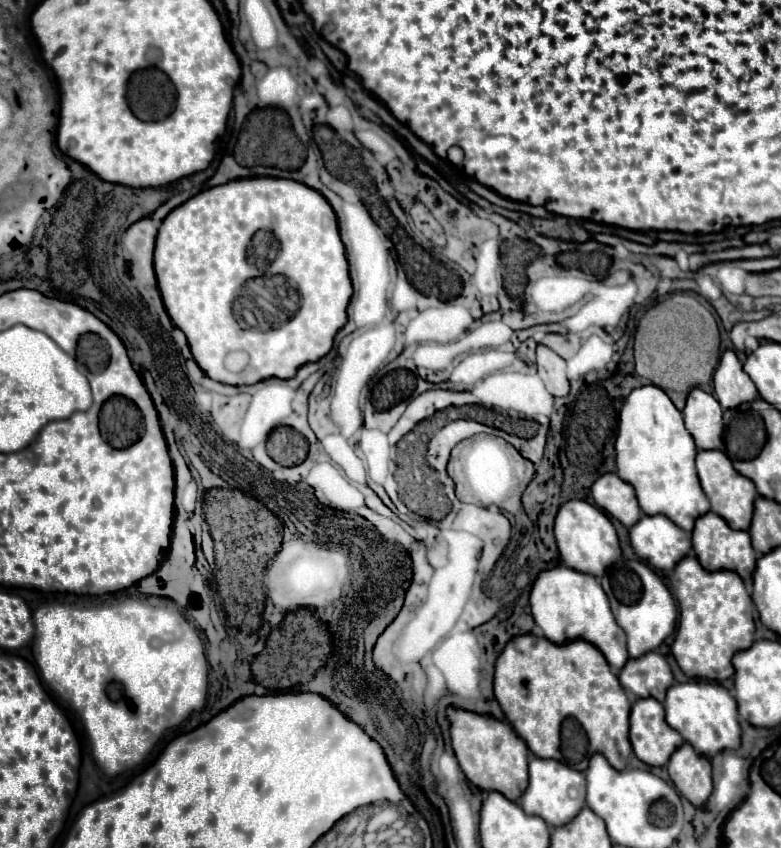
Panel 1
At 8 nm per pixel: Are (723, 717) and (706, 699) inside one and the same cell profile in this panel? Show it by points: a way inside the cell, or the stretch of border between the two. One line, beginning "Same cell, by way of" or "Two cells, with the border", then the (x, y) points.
Same cell, by way of (727, 704)

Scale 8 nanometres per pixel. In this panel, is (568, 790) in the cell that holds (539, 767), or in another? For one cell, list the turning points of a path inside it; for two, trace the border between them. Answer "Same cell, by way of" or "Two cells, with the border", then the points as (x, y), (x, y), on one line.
Same cell, by way of (562, 782)

